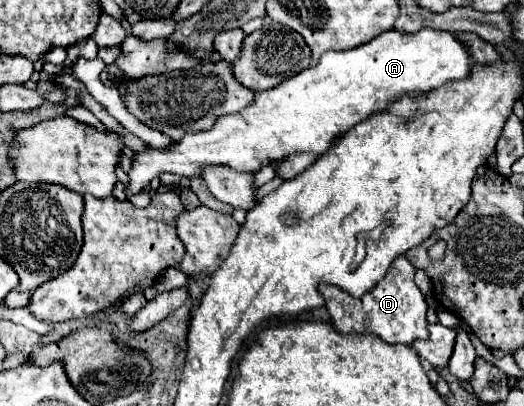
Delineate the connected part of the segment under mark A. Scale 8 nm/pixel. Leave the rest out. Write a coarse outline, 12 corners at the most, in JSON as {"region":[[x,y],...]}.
{"region":[[387,30],[251,106],[145,146],[139,194],[205,166],[257,174],[335,138],[415,90],[467,78],[451,32]]}

